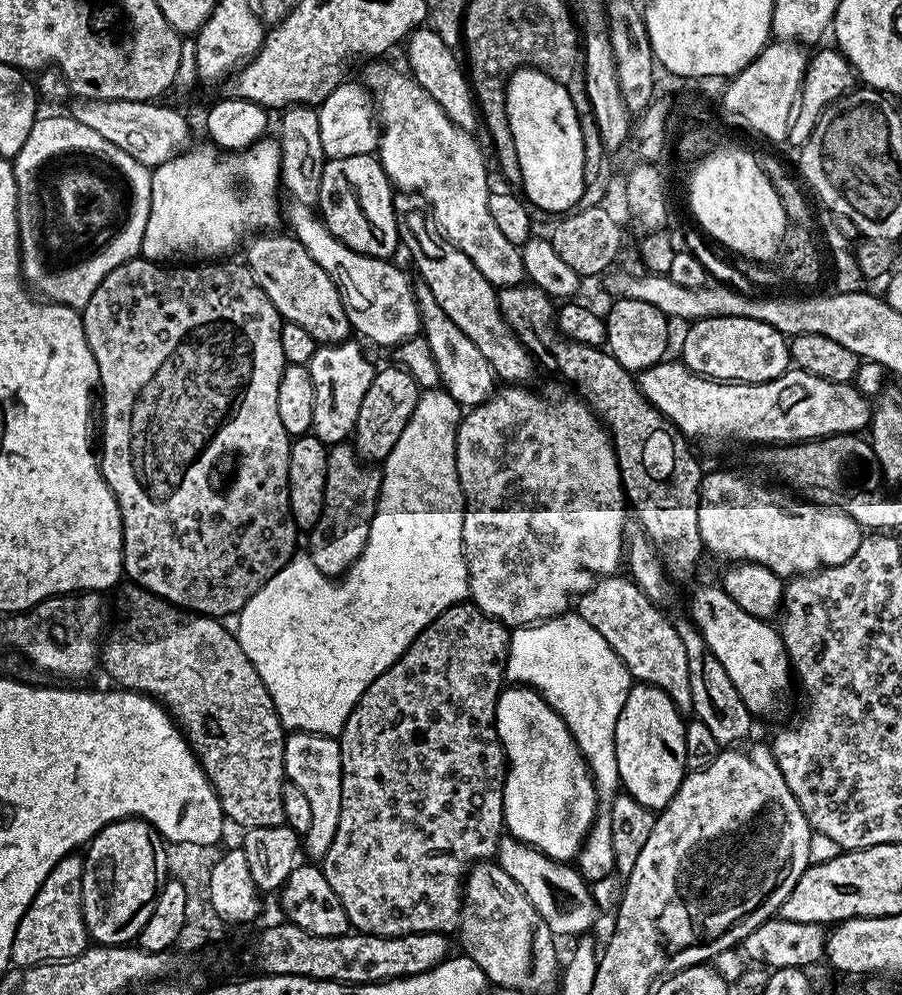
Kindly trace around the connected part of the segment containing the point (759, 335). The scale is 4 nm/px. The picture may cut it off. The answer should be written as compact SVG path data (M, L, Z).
M707 316L705 320L689 323L682 363L696 375L706 376L710 380L761 384L789 371L790 344L784 334L774 330L774 326L766 326L766 322L758 322L754 318L742 318L741 316Z

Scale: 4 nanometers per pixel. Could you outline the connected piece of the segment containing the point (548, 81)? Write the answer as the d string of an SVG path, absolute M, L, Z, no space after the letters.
M536 68L516 69L508 78L506 114L520 167L520 184L522 189L524 188L523 199L533 209L541 208L544 212L560 212L556 214L571 213L577 207L579 199L582 198L586 183L586 169L584 167L585 147L580 129L580 113L574 110L574 102L568 93L567 83L555 80L552 76L548 76Z

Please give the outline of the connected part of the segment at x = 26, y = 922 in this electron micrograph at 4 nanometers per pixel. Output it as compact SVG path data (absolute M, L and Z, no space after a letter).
M80 854L63 856L58 866L46 874L46 882L42 882L38 894L34 894L26 914L18 922L12 943L11 963L15 967L33 968L36 964L74 960L89 947L90 937L84 924L83 877L84 856Z

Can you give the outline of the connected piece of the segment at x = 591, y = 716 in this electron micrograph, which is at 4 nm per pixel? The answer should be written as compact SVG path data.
M579 614L554 616L551 620L541 620L534 624L526 624L523 628L513 628L508 637L508 660L504 663L504 675L513 685L533 688L568 723L570 734L576 740L576 745L584 755L584 761L588 763L588 769L592 771L592 780L596 784L599 799L604 802L611 802L622 788L620 775L618 774L618 758L616 757L616 723L618 722L618 714L622 714L622 706L626 706L628 691L634 687L634 681L630 673L628 673L628 668L622 662L622 658L618 658L618 654L614 654L610 642L606 642L606 638L602 638L602 634L598 634L598 630L594 630L594 626L590 626L590 622L586 622Z

